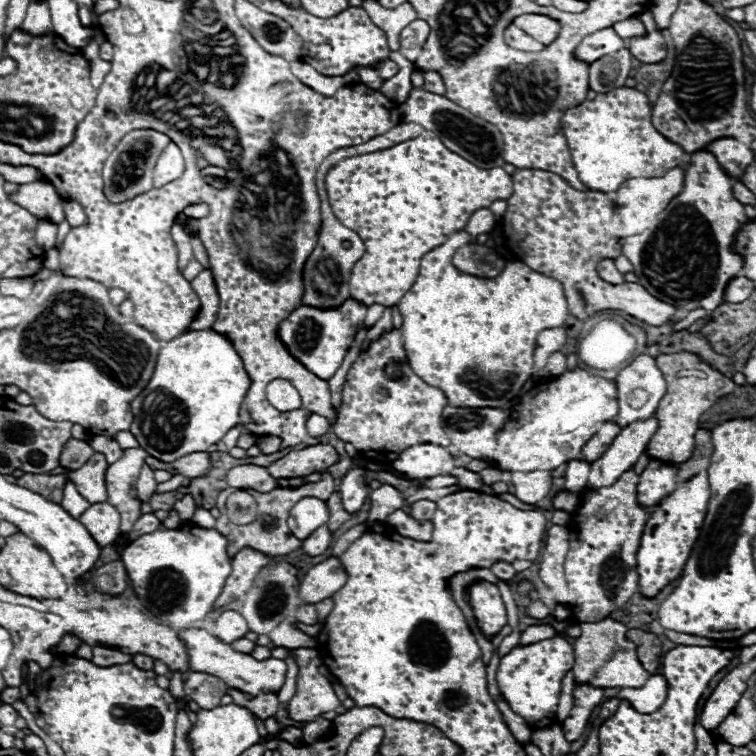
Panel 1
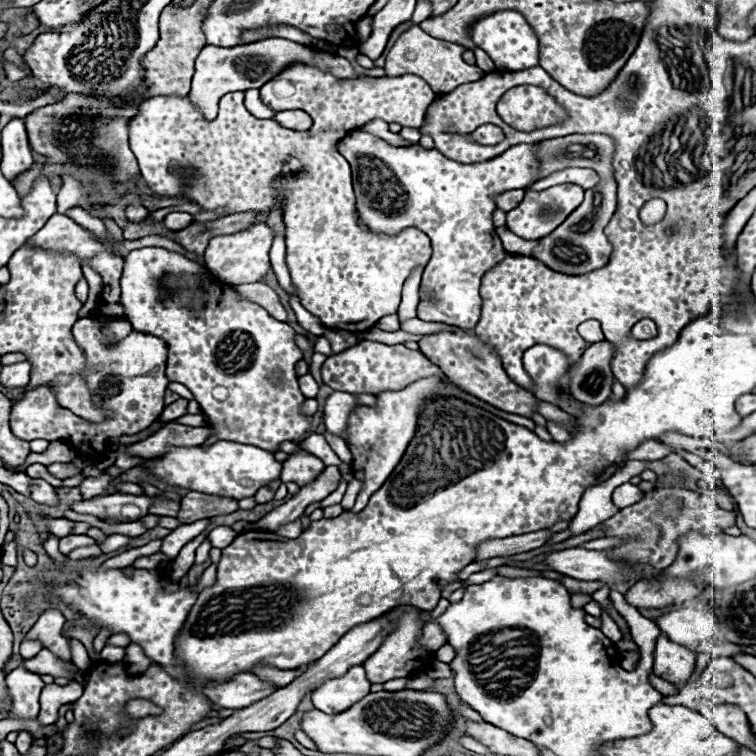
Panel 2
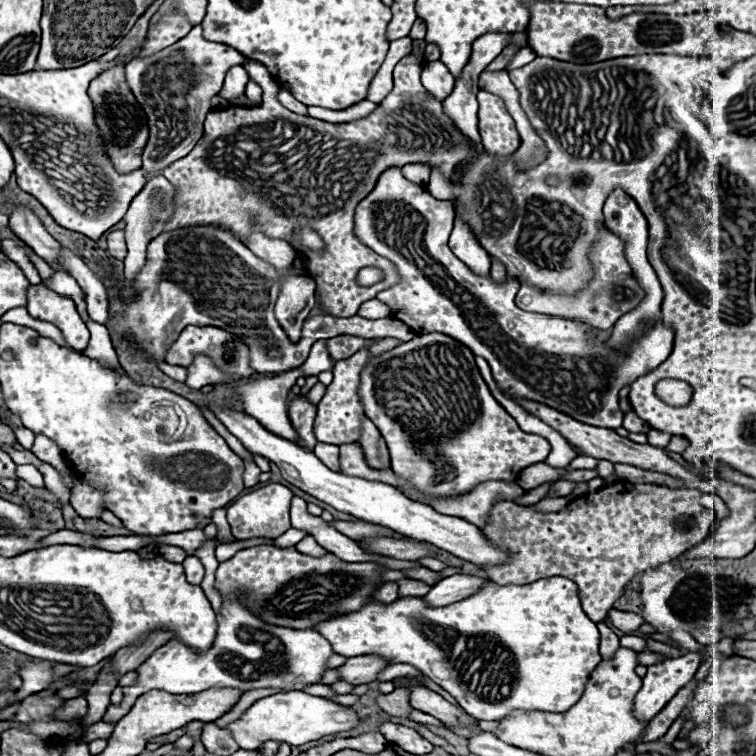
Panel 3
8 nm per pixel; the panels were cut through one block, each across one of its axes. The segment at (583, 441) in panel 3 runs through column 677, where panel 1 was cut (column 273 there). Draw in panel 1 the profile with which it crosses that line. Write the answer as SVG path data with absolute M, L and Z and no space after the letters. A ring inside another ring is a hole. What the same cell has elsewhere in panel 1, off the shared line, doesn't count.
M318 444L302 450L292 450L274 464L268 466L268 472L274 478L296 478L308 476L312 472L324 472L324 468L336 464L338 452L328 444Z

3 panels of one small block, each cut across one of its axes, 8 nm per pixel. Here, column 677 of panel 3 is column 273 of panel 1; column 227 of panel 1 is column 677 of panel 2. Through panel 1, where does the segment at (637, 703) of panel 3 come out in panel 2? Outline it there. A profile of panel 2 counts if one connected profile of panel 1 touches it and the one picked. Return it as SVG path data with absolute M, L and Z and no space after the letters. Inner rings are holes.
M662 634L654 646L654 674L672 684L682 684L694 672L696 656L694 650L672 644L672 640Z

